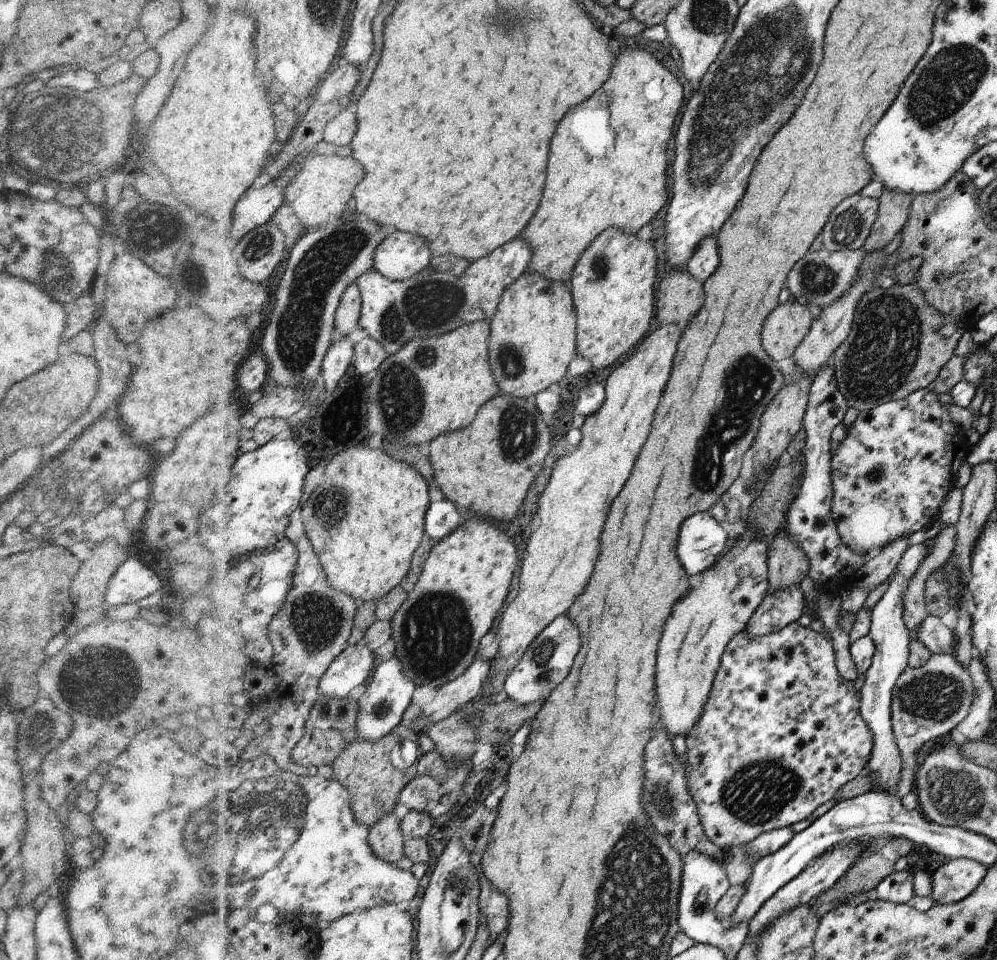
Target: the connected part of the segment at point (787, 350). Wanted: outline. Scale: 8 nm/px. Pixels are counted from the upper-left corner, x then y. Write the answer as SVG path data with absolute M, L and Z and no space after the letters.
M795 300L784 302L774 316L766 322L766 336L762 336L762 344L774 360L790 358L796 354L802 339L809 334L814 319L807 305Z

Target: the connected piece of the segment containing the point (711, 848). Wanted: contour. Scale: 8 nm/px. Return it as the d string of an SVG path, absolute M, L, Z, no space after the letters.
M659 726L657 734L649 740L644 755L646 782L644 782L642 804L646 804L646 816L654 820L655 832L668 838L670 844L682 856L687 855L690 851L698 851L718 861L721 865L724 864L727 851L716 846L706 836L697 801L694 800L692 789L689 787L688 769L684 766L684 757L678 758L674 754L670 734L662 729L662 726Z

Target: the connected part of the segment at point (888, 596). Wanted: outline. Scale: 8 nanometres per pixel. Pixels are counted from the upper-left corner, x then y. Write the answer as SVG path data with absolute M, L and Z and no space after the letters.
M919 543L906 549L896 569L896 575L887 592L871 610L871 625L868 636L876 647L870 668L861 689L861 716L868 724L873 734L872 758L869 760L867 776L876 791L890 791L897 787L902 778L903 760L901 748L898 748L897 736L893 734L892 725L892 694L897 680L909 666L909 644L912 642L910 630L906 628L903 619L903 594L907 589L911 576L914 576L917 566L928 556L925 544Z

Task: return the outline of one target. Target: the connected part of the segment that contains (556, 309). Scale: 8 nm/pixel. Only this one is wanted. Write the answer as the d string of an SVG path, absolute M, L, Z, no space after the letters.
M525 272L504 292L497 314L490 324L489 363L500 393L514 398L527 399L548 388L556 388L566 376L570 360L576 356L576 308L562 282L551 281L538 273Z

